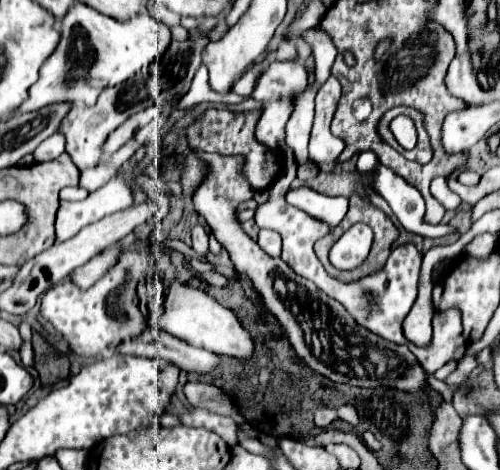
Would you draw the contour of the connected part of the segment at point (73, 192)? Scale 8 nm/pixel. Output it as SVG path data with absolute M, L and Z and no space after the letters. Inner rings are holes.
M67 187L61 191L61 199L67 199L67 201L79 201L79 199L85 199L87 195L89 193L83 187Z

